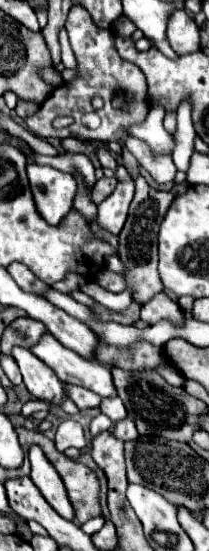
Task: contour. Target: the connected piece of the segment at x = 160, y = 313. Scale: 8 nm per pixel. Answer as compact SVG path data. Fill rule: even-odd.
M164 292L156 294L150 302L146 302L142 306L140 318L146 324L156 324L160 320L170 320L170 322L174 322L178 326L180 322L184 322L184 314L182 314L180 306L172 298L168 298Z

